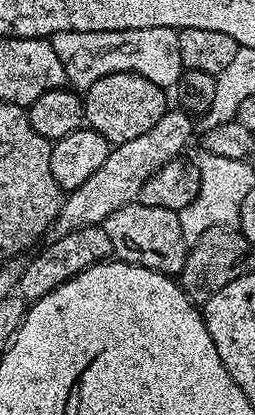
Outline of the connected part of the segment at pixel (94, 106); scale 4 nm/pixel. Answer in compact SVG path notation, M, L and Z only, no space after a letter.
M137 74L102 76L88 90L83 91L84 120L110 144L134 139L149 131L170 109L165 87L154 84Z

